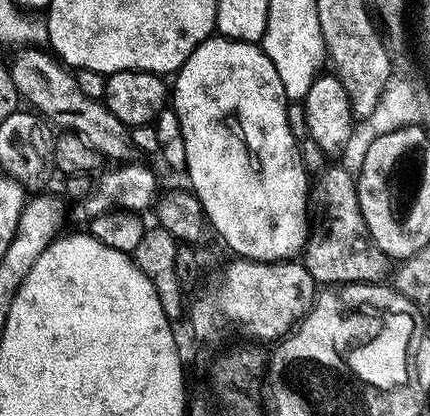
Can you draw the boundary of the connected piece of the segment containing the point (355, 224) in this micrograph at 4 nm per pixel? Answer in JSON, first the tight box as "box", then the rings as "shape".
{"box":[303,165,391,288],"shape":[[[330,165],[320,175],[321,202],[325,207],[321,210],[321,223],[312,227],[309,241],[303,251],[303,265],[307,272],[311,272],[314,282],[325,288],[336,288],[342,284],[381,284],[390,277],[391,259],[384,254],[375,244],[375,240],[369,234],[367,224],[361,215],[361,205],[357,195],[357,184],[354,175],[348,174],[341,166]]]}

